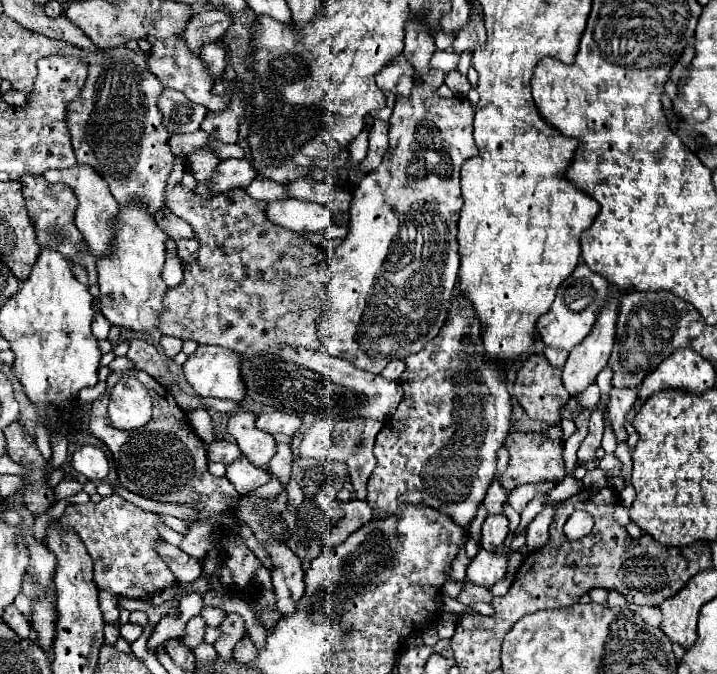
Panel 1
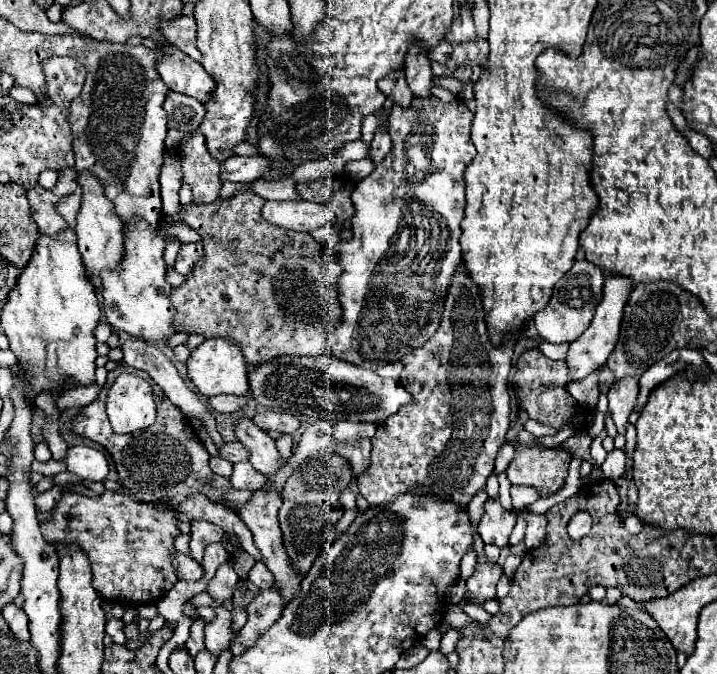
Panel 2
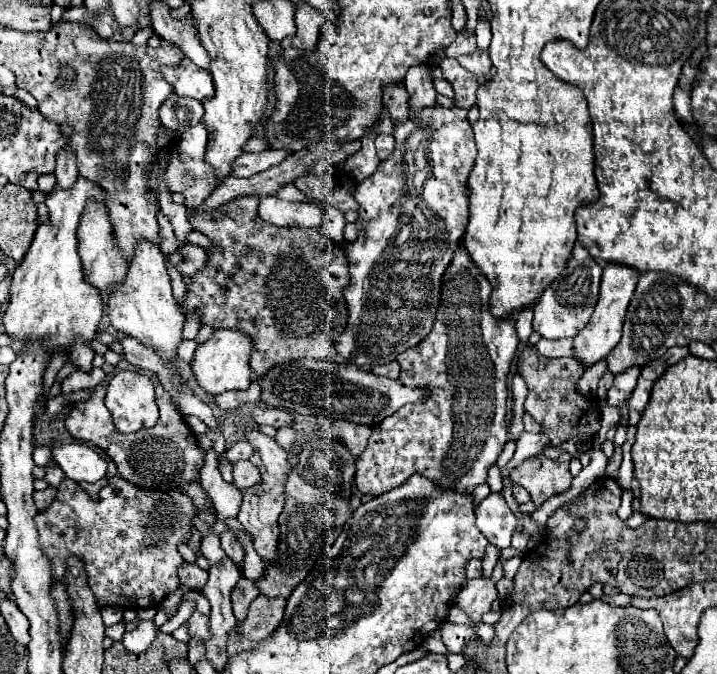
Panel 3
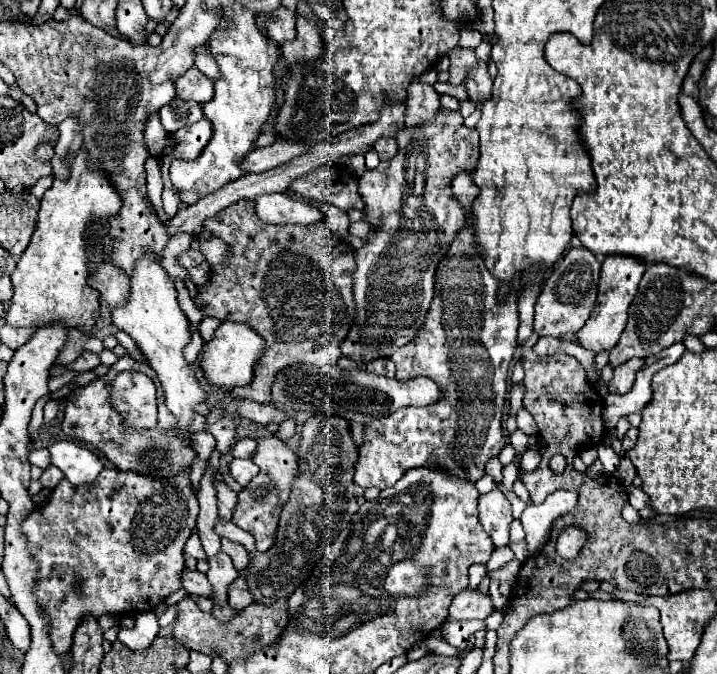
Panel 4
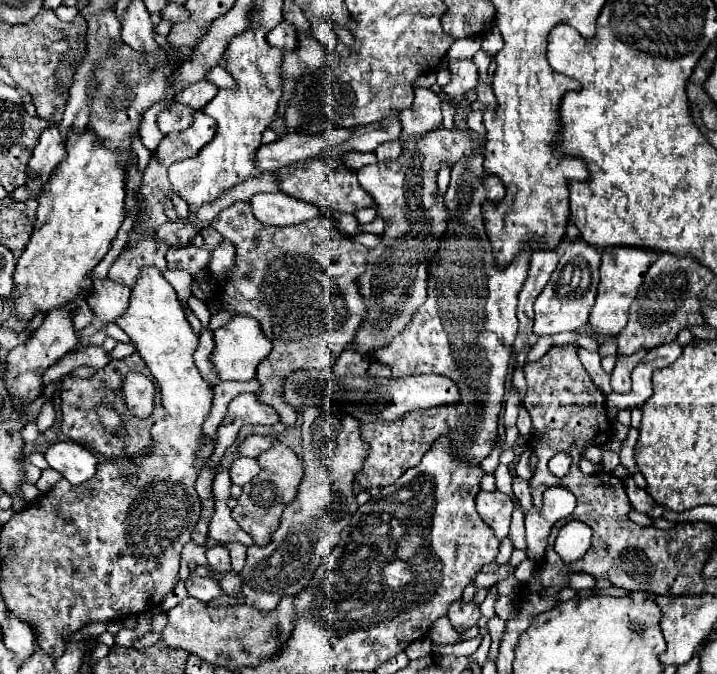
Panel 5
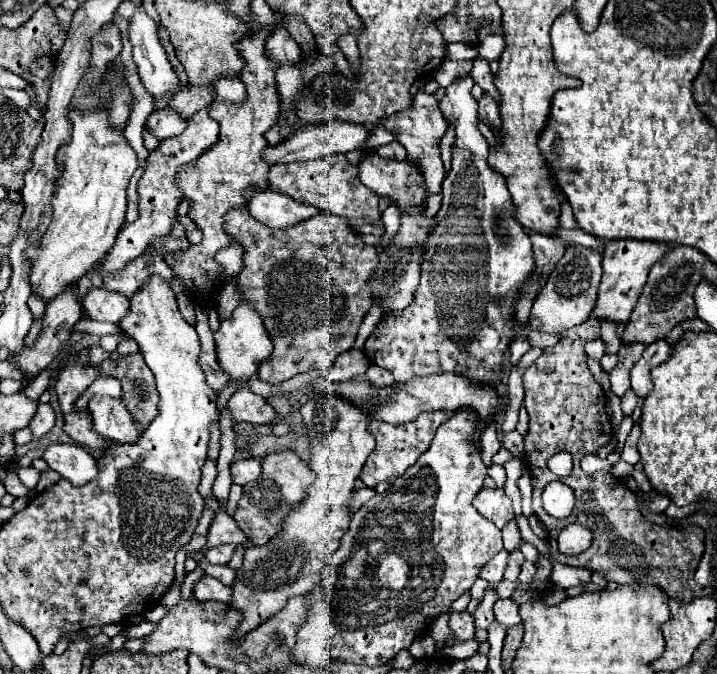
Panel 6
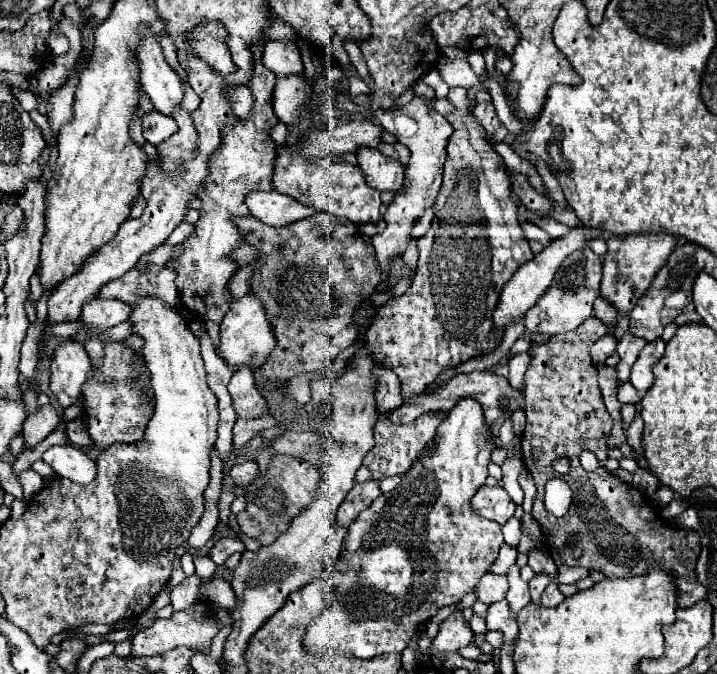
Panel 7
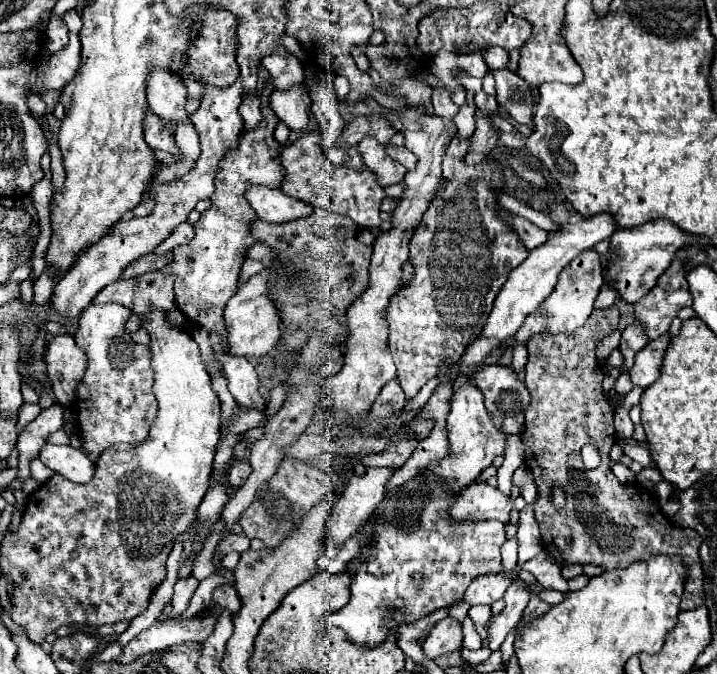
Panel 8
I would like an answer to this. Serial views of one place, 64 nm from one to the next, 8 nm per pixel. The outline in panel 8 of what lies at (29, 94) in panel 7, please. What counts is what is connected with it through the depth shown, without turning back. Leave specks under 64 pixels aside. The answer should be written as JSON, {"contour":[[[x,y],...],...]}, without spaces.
{"contour":[[[32,92],[32,94],[26,98],[26,102],[28,102],[28,108],[30,108],[32,114],[40,114],[40,116],[50,114],[50,110],[46,108],[46,104],[42,102],[42,98],[40,98],[36,92]]]}

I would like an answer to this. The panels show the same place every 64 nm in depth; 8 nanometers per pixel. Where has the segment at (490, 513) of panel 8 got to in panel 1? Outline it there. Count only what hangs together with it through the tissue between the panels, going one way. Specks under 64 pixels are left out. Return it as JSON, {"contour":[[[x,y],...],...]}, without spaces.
{"contour":[[[496,514],[496,516],[488,516],[482,524],[482,538],[480,538],[480,546],[488,552],[494,552],[502,546],[502,542],[508,536],[508,520],[504,514]]]}

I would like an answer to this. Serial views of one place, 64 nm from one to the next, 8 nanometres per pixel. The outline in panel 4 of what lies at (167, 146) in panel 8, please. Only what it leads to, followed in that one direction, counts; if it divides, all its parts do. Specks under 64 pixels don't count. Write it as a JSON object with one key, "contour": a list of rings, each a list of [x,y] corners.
{"contour":[[[174,98],[166,106],[162,106],[158,116],[162,120],[162,126],[168,132],[176,132],[176,130],[190,126],[190,124],[204,118],[198,102],[186,102],[186,100],[180,100],[180,98]]]}

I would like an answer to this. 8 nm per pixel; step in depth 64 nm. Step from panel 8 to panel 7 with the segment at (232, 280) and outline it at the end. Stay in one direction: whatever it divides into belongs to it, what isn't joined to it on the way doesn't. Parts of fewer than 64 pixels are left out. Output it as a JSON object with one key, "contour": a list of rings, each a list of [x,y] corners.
{"contour":[[[264,42],[250,46],[254,54],[254,72],[248,88],[254,96],[252,114],[248,118],[236,118],[232,124],[222,128],[222,144],[208,162],[208,176],[202,182],[198,198],[202,200],[200,218],[196,222],[194,238],[182,244],[182,254],[170,260],[166,266],[176,270],[176,286],[180,290],[182,304],[200,320],[220,324],[228,310],[228,280],[236,272],[236,264],[228,260],[228,254],[242,242],[238,228],[232,224],[234,216],[248,216],[244,198],[252,190],[272,190],[272,172],[276,158],[276,144],[268,132],[278,124],[272,110],[272,90],[276,74],[262,64]]]}

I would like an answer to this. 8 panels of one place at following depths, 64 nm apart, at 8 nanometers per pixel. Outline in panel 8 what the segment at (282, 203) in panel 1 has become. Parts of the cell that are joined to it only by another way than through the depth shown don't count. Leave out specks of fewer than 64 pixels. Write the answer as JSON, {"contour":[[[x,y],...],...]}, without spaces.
{"contour":[[[250,186],[246,190],[246,200],[252,206],[252,210],[256,212],[256,216],[262,222],[270,222],[270,224],[284,224],[284,222],[292,222],[304,216],[310,216],[314,212],[314,208],[310,204],[298,202],[286,194],[282,194],[282,190],[274,188],[264,188],[264,186]]]}

